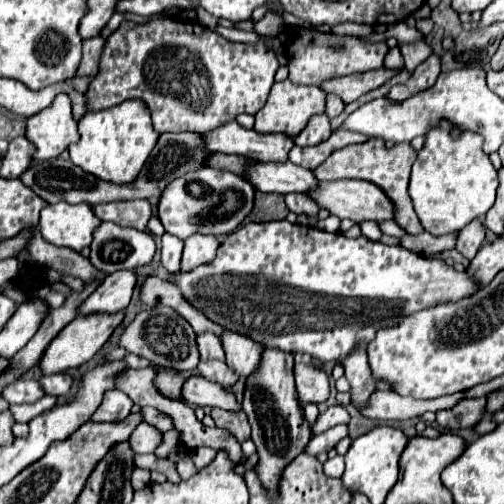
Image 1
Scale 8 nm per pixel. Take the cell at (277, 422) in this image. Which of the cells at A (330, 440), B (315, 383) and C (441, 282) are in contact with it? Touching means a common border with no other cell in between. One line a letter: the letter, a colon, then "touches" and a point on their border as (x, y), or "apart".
A: touches (307, 444)
B: touches (295, 386)
C: touches (279, 349)

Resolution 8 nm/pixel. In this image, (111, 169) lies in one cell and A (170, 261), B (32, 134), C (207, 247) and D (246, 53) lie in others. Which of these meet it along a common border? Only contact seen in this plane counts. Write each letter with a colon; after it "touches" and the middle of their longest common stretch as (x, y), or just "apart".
A: apart
B: touches (79, 136)
C: apart
D: touches (128, 99)

